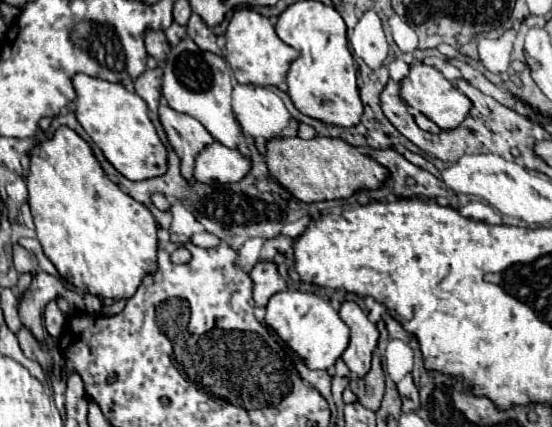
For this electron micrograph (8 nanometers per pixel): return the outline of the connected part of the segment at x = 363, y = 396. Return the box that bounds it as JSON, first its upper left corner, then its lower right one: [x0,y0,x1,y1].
[350,352,384,410]

